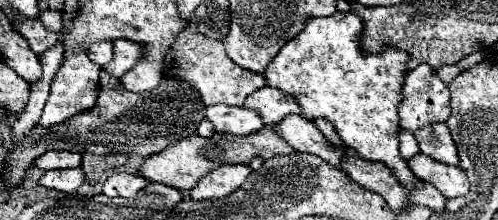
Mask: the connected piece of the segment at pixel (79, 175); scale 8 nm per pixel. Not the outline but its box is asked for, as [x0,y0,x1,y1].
[39,168,85,194]

